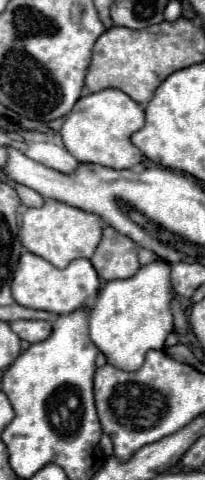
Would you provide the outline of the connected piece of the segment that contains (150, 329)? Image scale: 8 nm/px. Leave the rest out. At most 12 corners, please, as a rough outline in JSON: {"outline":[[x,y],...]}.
{"outline":[[170,265],[108,281],[90,339],[136,371],[174,329]]}

